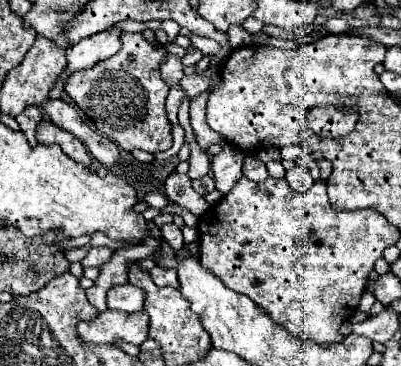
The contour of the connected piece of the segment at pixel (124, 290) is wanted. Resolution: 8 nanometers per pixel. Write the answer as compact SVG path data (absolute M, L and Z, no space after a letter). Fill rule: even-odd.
M124 284L124 286L112 286L106 294L106 304L110 310L120 310L120 312L138 312L144 306L144 290Z

